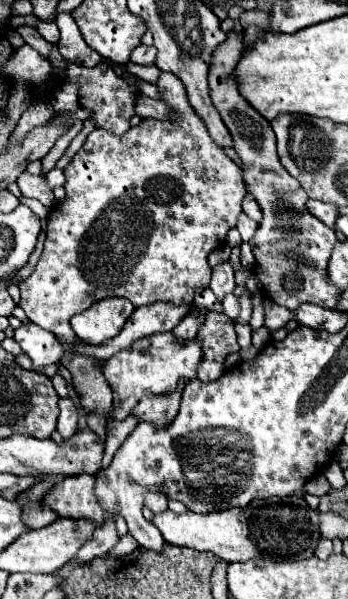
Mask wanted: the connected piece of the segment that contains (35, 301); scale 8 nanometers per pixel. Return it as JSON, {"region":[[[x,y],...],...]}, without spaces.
{"region":[[[161,73],[157,87],[163,95],[163,101],[167,105],[173,107],[175,117],[169,121],[155,121],[155,119],[143,119],[137,127],[131,127],[127,133],[123,133],[121,137],[111,135],[105,129],[93,129],[93,133],[89,133],[87,141],[83,143],[83,147],[77,151],[77,155],[69,161],[69,165],[65,167],[65,199],[55,203],[49,219],[47,219],[47,239],[45,239],[45,247],[43,253],[37,261],[35,271],[31,273],[29,279],[25,279],[19,289],[21,289],[21,301],[19,307],[25,311],[27,319],[51,333],[55,333],[59,339],[63,339],[63,343],[71,343],[75,333],[69,331],[69,319],[81,311],[85,311],[87,307],[91,307],[95,301],[107,299],[107,297],[125,297],[129,299],[135,307],[143,307],[143,305],[151,305],[157,301],[165,301],[171,305],[193,305],[193,297],[195,291],[201,287],[209,287],[211,281],[211,267],[207,263],[207,255],[221,247],[225,243],[227,231],[235,227],[241,209],[241,201],[245,195],[245,183],[243,183],[243,171],[223,153],[223,149],[215,147],[215,141],[211,139],[205,123],[199,119],[199,115],[195,115],[195,111],[191,111],[189,103],[187,103],[187,93],[183,83],[179,83],[179,77],[171,75],[171,73]]]}

